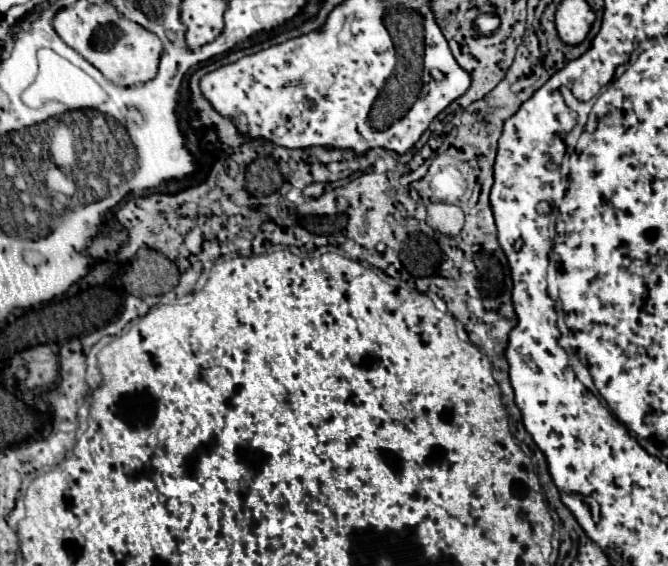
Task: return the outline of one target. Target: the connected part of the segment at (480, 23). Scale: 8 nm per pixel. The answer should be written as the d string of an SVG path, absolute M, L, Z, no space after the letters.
M480 15L476 21L476 31L482 33L482 35L490 35L498 25L500 25L500 19L496 15Z

